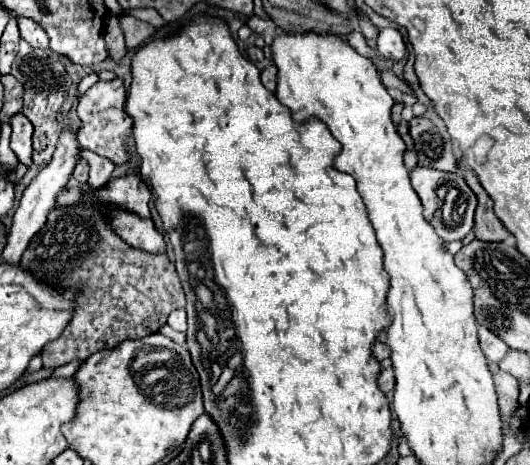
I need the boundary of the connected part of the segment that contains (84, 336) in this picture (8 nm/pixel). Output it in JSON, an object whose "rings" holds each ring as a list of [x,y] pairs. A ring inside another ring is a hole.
{"rings":[[[133,171],[119,179],[113,179],[107,187],[99,191],[91,191],[85,197],[85,201],[75,207],[65,207],[65,209],[55,207],[49,213],[47,223],[33,235],[19,265],[31,271],[37,279],[51,283],[55,287],[75,287],[81,283],[81,293],[77,295],[77,307],[75,307],[71,323],[65,327],[59,339],[51,341],[41,351],[43,367],[61,367],[73,359],[87,359],[97,351],[113,349],[121,341],[141,339],[145,335],[157,333],[167,323],[167,315],[173,309],[185,307],[185,293],[177,277],[175,265],[165,255],[151,255],[147,251],[139,251],[127,245],[121,237],[117,237],[111,231],[111,227],[107,225],[107,215],[103,213],[105,207],[117,205],[117,207],[125,207],[137,213],[139,217],[149,217],[149,201],[151,201],[151,189],[141,179],[141,175]]]}

